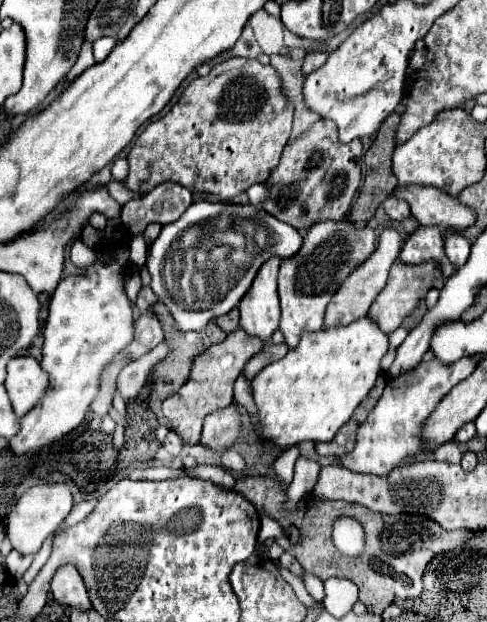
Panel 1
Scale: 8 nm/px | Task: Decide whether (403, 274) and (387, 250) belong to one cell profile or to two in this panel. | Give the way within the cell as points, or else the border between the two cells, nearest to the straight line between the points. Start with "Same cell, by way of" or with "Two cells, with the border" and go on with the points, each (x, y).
Two cells, with the border (368, 315), (372, 303), (374, 303), (380, 291), (386, 286), (390, 269), (399, 260)

